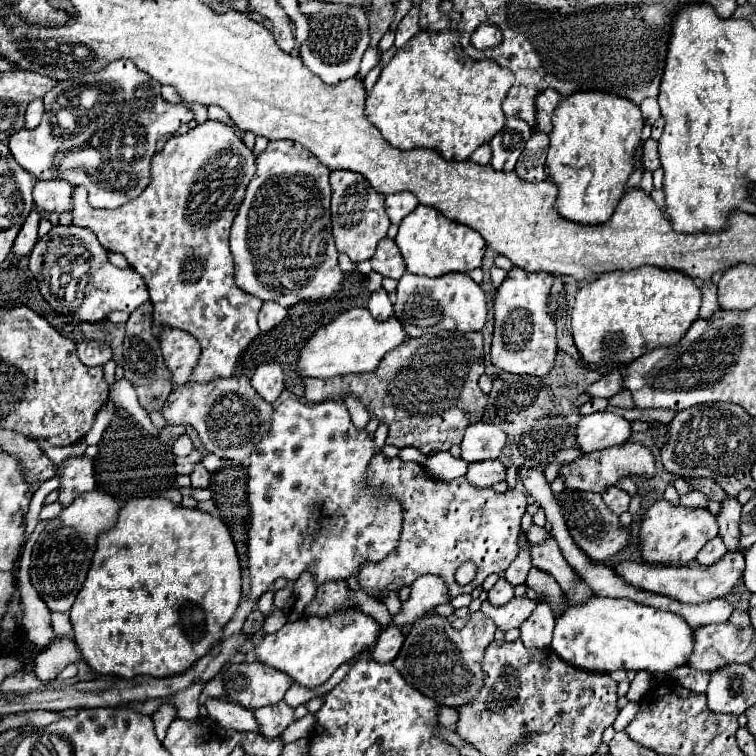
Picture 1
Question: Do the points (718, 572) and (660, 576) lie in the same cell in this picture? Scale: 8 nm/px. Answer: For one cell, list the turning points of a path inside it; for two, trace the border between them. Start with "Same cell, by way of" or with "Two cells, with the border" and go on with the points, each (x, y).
Same cell, by way of (690, 575)

